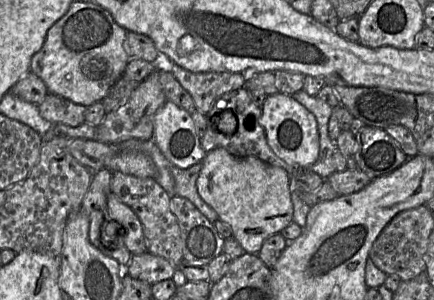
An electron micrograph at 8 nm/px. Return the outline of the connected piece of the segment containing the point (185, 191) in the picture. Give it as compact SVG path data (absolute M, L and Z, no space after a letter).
M201 163L186 169L173 165L172 173L175 179L175 195L190 200L195 207L213 223L219 220L218 214L200 197L197 191L196 182L200 170Z

